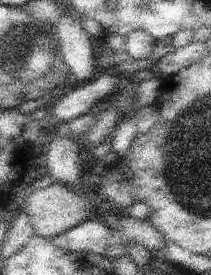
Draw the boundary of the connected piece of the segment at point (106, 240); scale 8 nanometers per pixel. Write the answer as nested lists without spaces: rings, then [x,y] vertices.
[[[86,220],[80,226],[56,234],[52,238],[52,244],[68,252],[92,252],[98,256],[106,256],[110,248],[110,238],[112,230],[108,230],[102,220]]]

